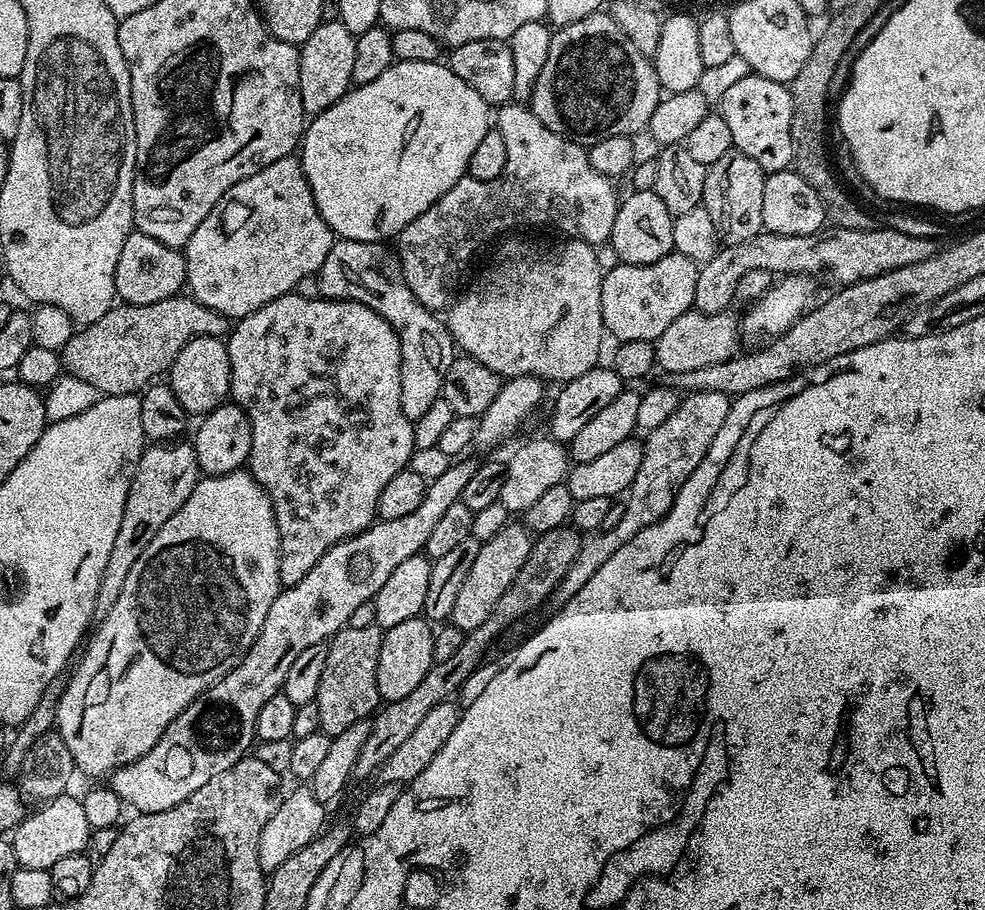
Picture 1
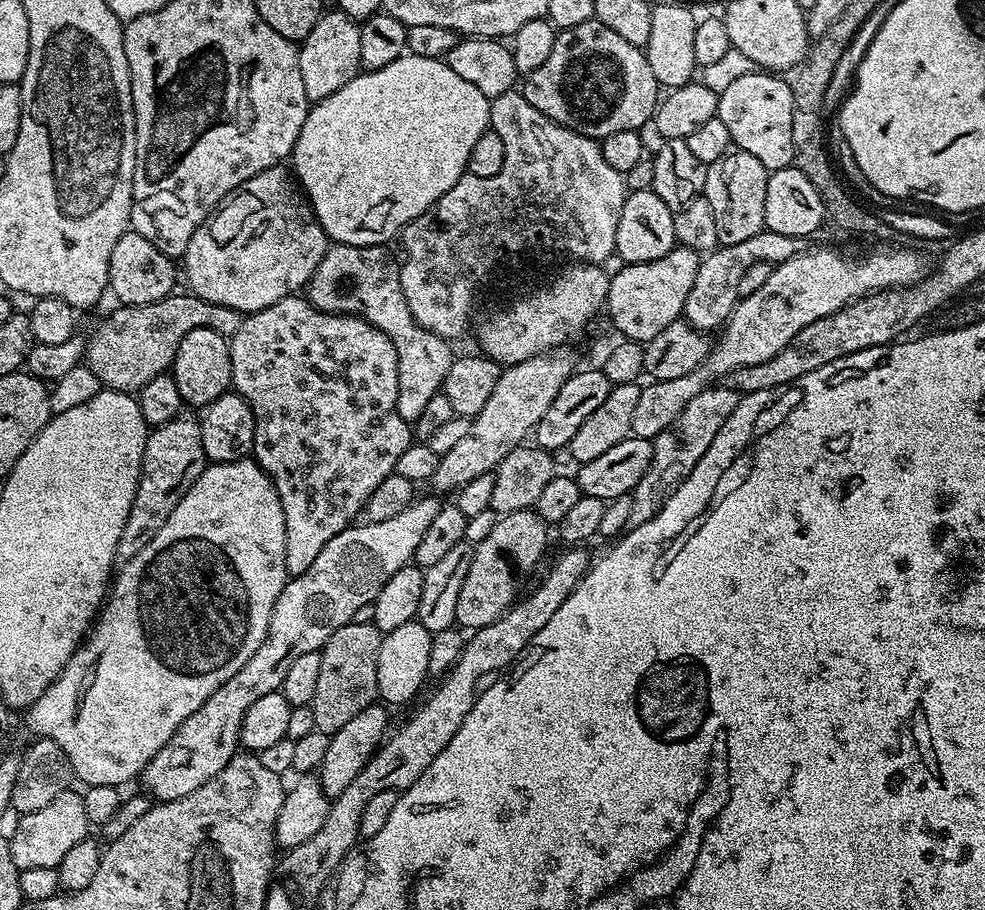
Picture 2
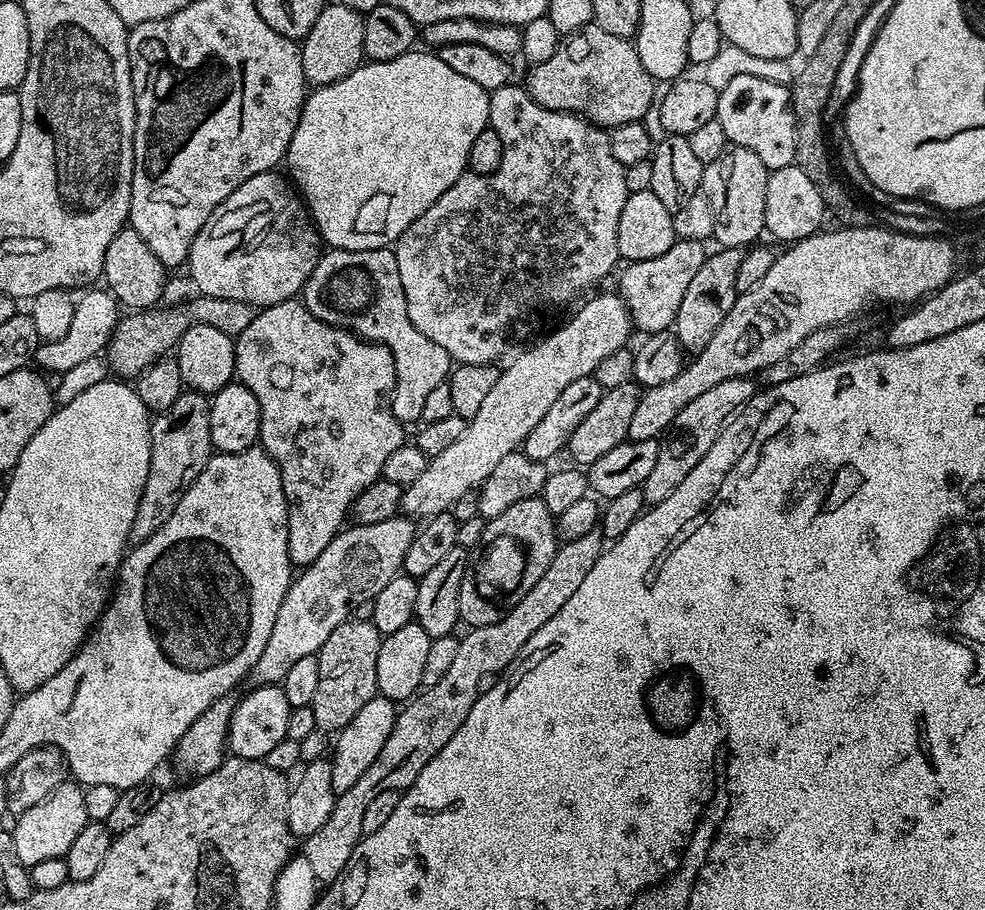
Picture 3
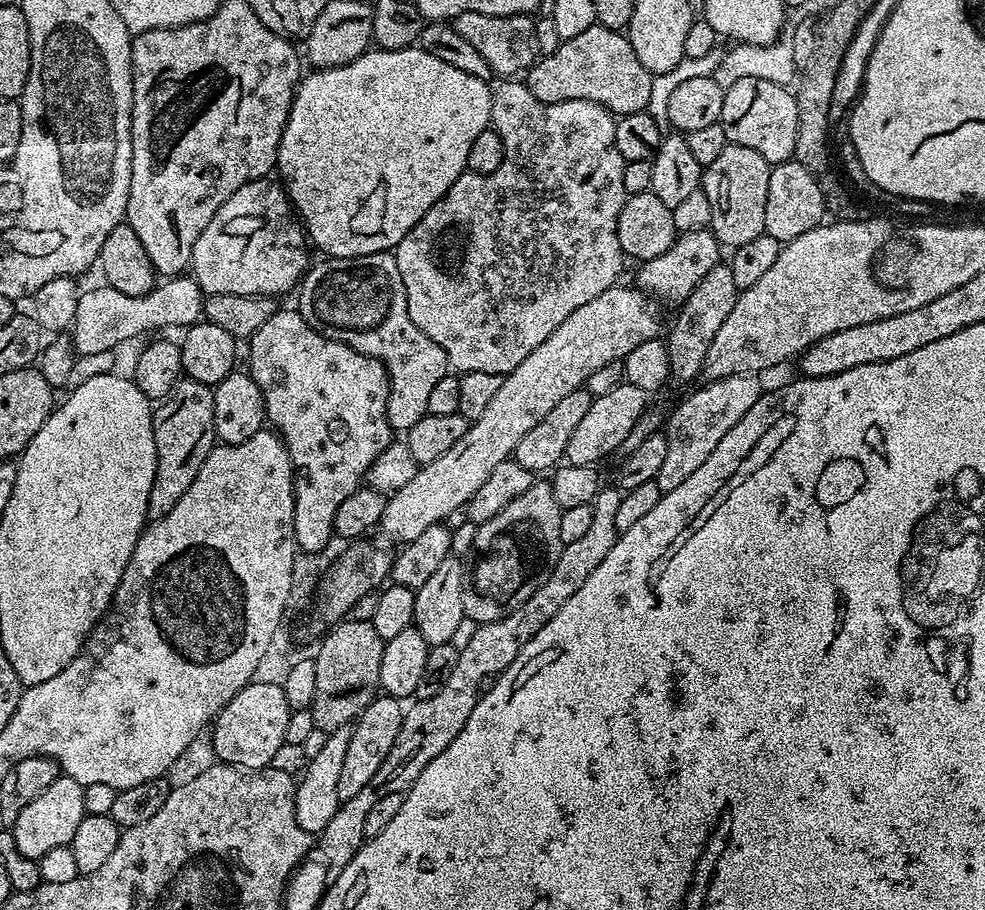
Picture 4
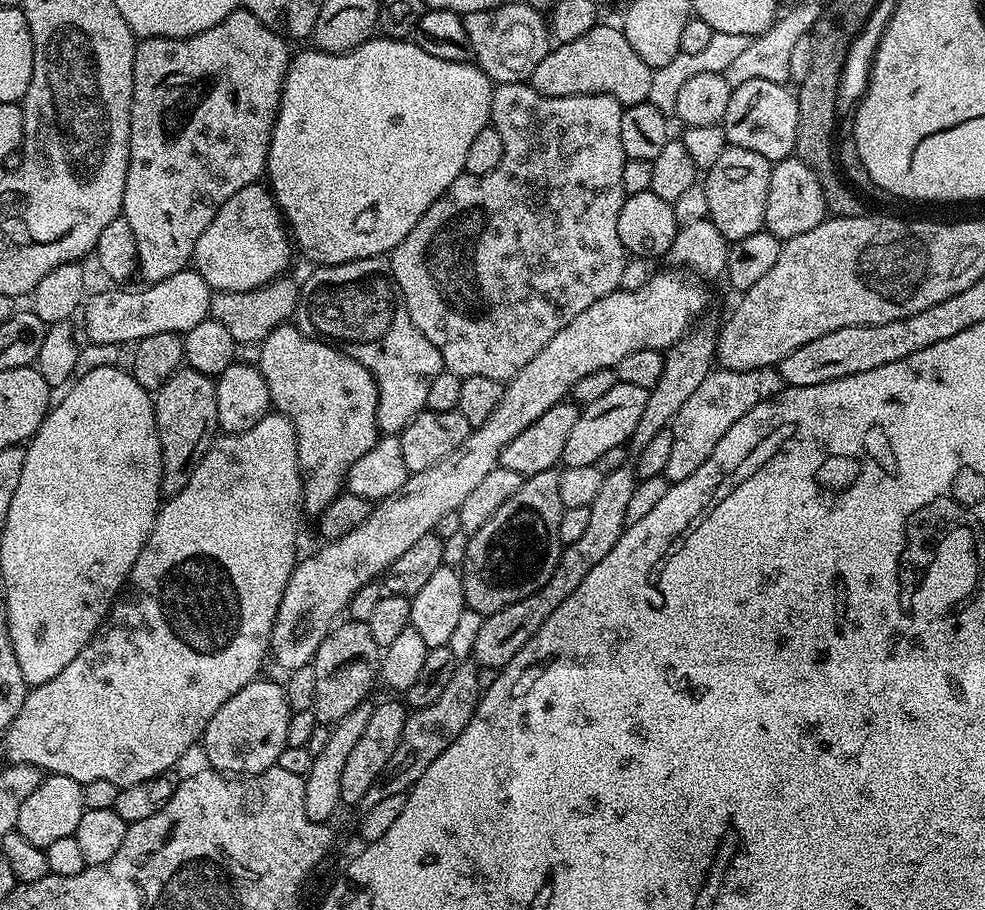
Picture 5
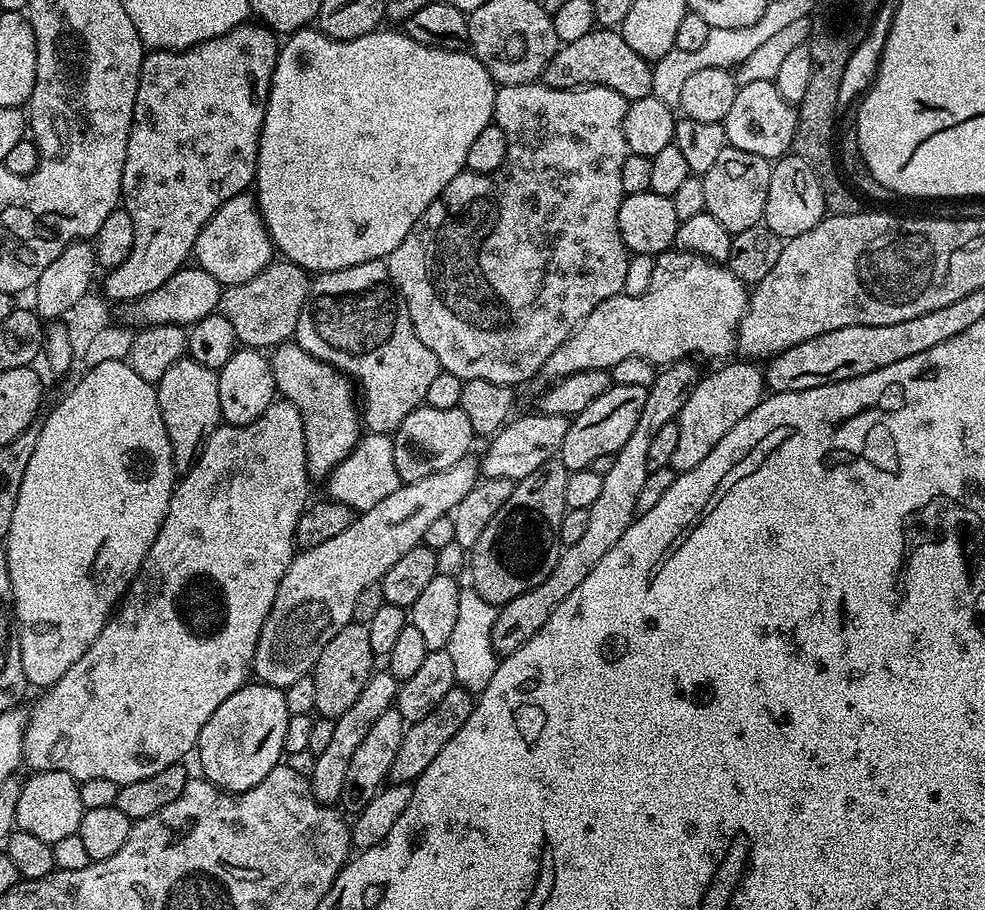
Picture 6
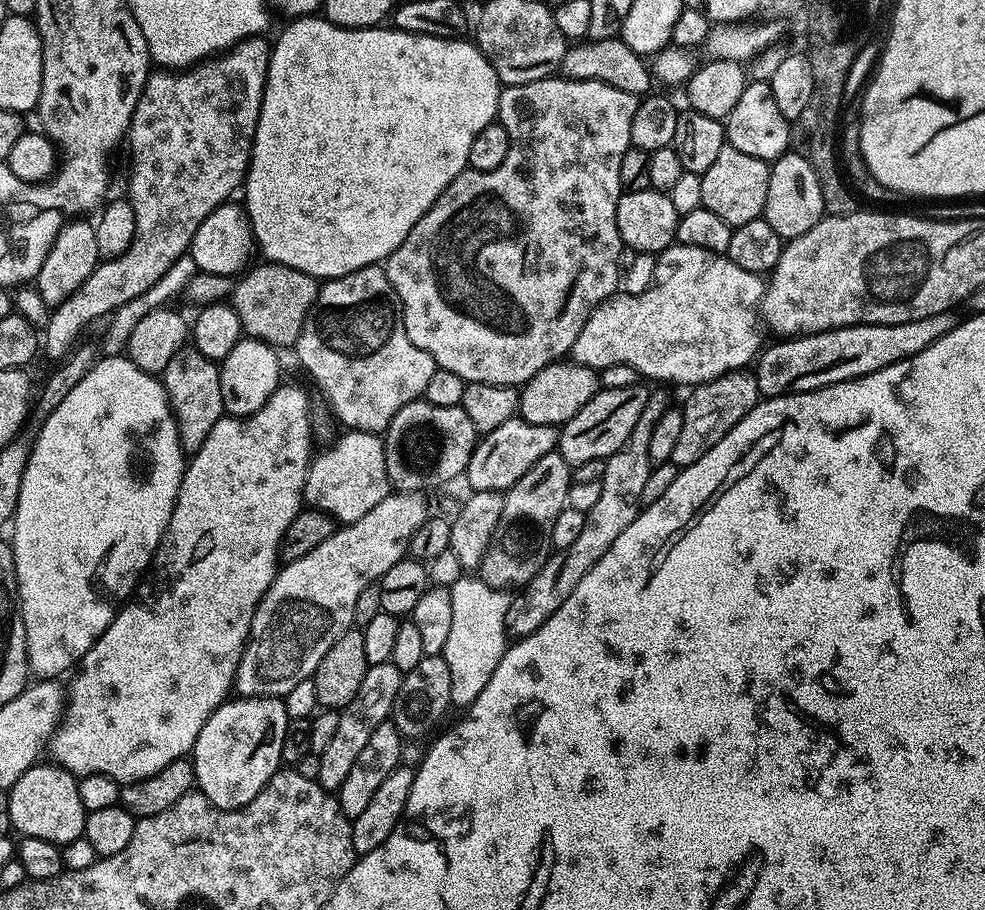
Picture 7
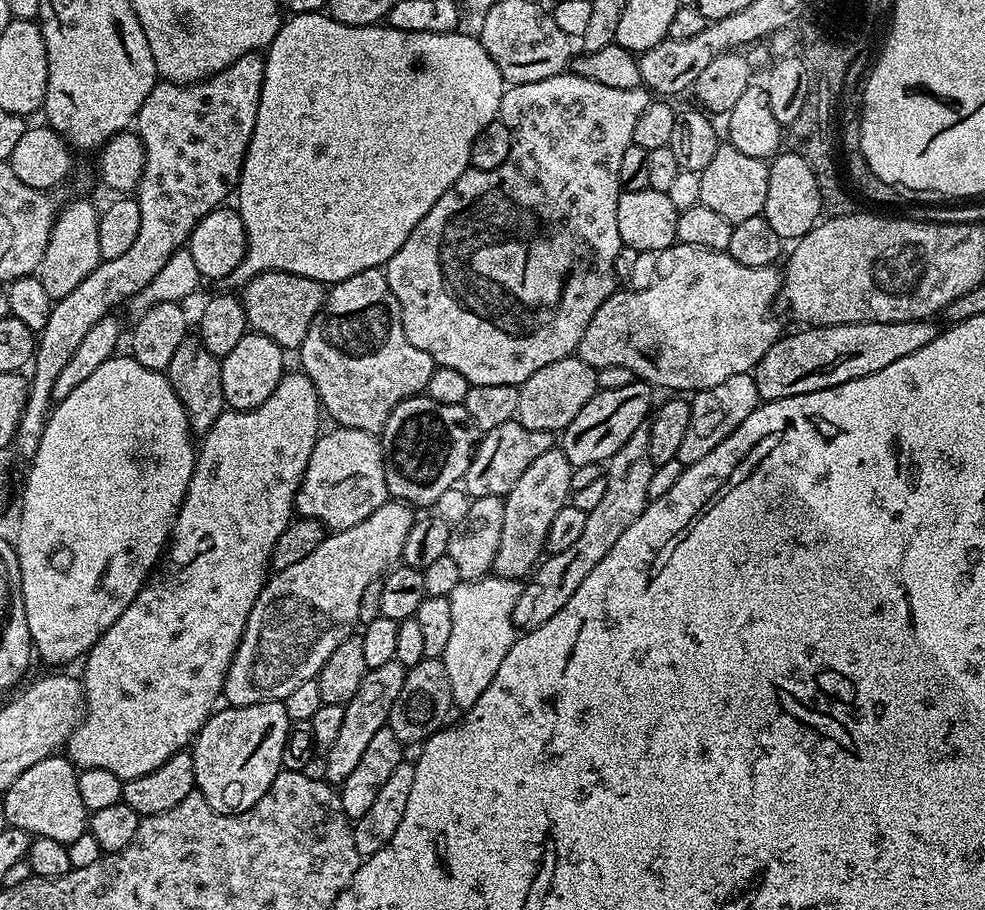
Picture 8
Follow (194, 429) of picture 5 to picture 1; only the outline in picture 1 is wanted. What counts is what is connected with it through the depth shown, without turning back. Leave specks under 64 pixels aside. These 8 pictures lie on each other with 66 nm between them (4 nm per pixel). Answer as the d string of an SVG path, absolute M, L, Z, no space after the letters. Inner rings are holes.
M156 442L145 447L140 455L134 478L130 482L130 494L126 494L122 526L118 526L114 547L110 550L109 560L106 561L106 570L102 570L102 582L98 582L98 598L94 602L94 617L97 621L104 620L106 614L110 614L142 550L146 550L146 546L154 542L158 530L166 526L166 522L184 505L186 498L190 498L194 486L202 479L195 447L191 443L180 443L184 442Z

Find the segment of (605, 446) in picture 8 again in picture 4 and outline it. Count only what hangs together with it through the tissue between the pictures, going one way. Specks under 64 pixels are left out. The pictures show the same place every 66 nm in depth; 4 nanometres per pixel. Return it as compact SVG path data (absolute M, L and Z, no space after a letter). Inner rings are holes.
M621 382L614 386L614 390L609 390L606 394L595 397L586 410L586 415L582 417L582 422L578 422L578 427L574 429L574 435L570 442L566 442L564 460L574 466L596 466L599 460L604 460L616 453L618 446L634 430L634 422L642 418L642 414L649 407L649 393L638 390L638 386L630 386Z

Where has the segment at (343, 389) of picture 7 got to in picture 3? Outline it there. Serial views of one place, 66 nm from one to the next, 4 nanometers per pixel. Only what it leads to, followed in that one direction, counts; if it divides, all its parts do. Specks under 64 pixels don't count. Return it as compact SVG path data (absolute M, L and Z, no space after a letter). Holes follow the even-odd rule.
M391 247L325 251L304 284L302 302L314 318L333 324L335 328L349 329L357 336L391 350L396 367L392 412L405 426L417 423L426 398L439 384L447 381L454 361L438 342L430 342L430 338L410 322L402 278L398 278L395 251Z

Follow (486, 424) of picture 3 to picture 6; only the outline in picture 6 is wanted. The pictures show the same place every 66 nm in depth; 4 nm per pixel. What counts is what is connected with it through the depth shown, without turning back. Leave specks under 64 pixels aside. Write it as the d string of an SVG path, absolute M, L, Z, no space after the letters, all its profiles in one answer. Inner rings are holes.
M669 250L661 252L655 257L652 268L652 281L645 292L637 296L621 294L611 296L602 302L578 325L573 332L546 358L542 369L542 376L548 382L555 382L566 378L570 374L578 374L582 370L603 368L610 370L622 358L637 356L646 358L646 362L657 366L667 366L677 360L688 357L701 356L704 360L728 358L736 348L736 331L744 311L748 309L749 289L723 263L713 262L706 256L699 256L696 252L687 250ZM475 455L463 456L454 466L441 472L430 474L418 482L401 483L394 494L382 498L378 506L359 513L348 529L342 530L335 538L322 542L322 546L314 546L299 554L293 555L292 565L286 570L282 582L278 586L278 594L274 594L274 606L270 606L270 614L266 614L266 622L262 622L262 634L258 638L258 646L254 650L252 672L261 684L269 684L275 688L286 689L298 678L309 675L315 669L322 650L326 650L326 642L338 634L347 624L353 623L354 602L358 602L358 594L366 590L366 586L379 584L380 579L406 554L406 550L417 547L423 541L426 529L438 518L452 513L470 494L470 490L478 479L478 460Z

